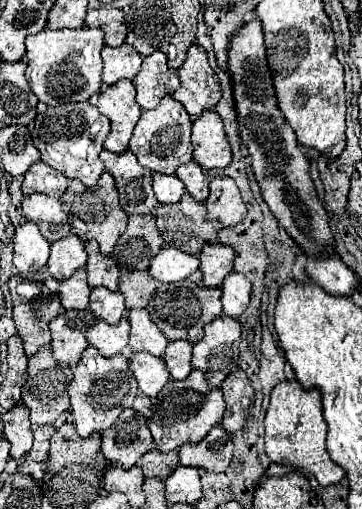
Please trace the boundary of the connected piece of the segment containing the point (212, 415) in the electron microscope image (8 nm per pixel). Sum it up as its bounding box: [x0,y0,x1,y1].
[147,369,225,451]

